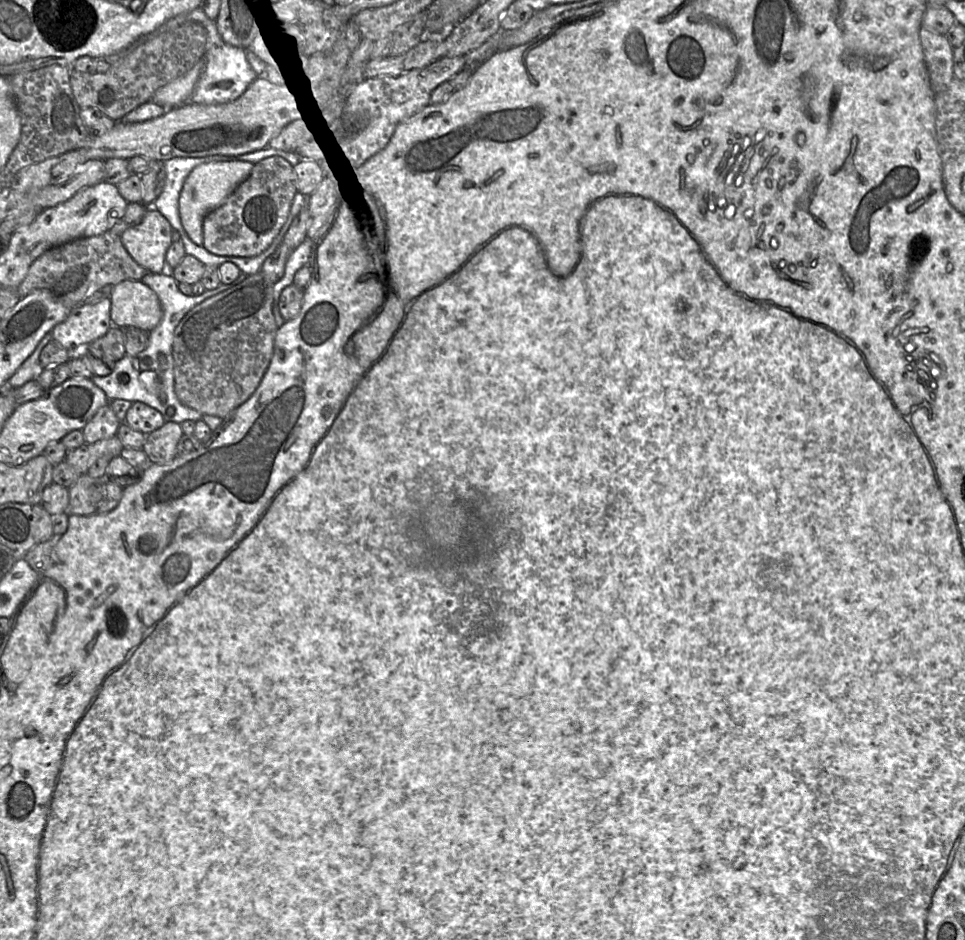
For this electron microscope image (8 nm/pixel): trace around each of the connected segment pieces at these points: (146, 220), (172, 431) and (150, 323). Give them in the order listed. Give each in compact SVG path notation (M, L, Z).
M151 207L140 223L128 227L120 240L131 258L149 273L167 271L165 256L172 242L171 225Z
M171 421L146 435L142 450L147 456L148 464L164 465L175 459L177 444L182 435L181 425Z
M125 280L114 285L110 299L111 322L119 328L133 326L150 332L163 316L157 295L141 280Z

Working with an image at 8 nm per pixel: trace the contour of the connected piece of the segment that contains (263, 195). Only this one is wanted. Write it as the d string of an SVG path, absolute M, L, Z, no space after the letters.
M277 155L253 164L249 175L223 204L208 212L204 217L202 246L211 254L226 257L253 257L267 249L284 225L296 194L292 167L288 160Z

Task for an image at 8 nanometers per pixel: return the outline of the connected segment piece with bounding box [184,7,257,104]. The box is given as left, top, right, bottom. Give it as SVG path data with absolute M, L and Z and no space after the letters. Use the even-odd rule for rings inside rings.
M199 7L184 16L186 20L194 21L204 27L206 33L203 70L188 102L222 104L238 98L249 84L257 78L257 73L252 70L246 60L246 49L226 44L217 31L215 20L208 18Z

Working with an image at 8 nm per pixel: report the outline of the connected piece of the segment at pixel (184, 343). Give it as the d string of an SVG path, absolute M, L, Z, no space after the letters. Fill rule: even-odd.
M259 270L240 284L196 305L181 319L174 330L172 357L174 391L182 405L202 415L225 419L257 389L269 366L279 328L273 316L273 285Z

